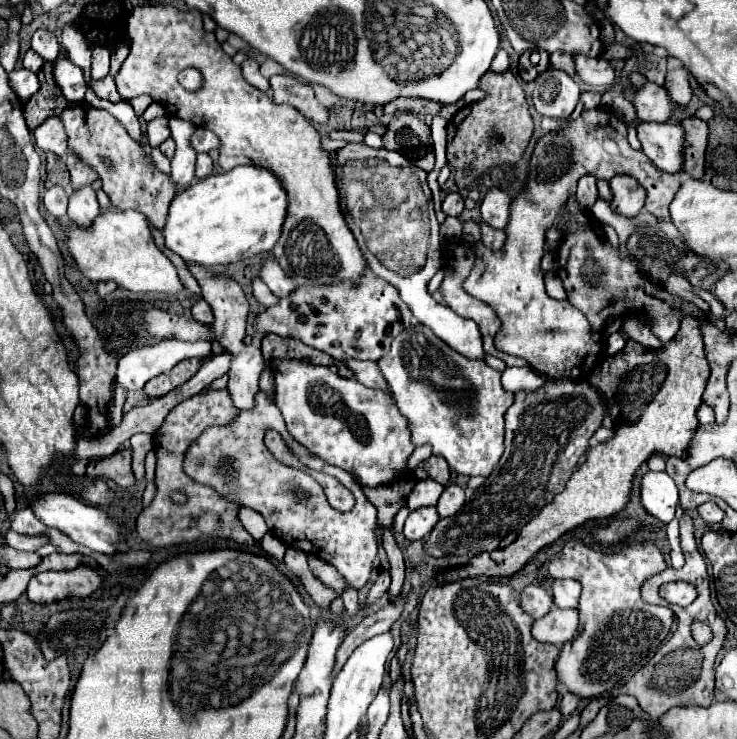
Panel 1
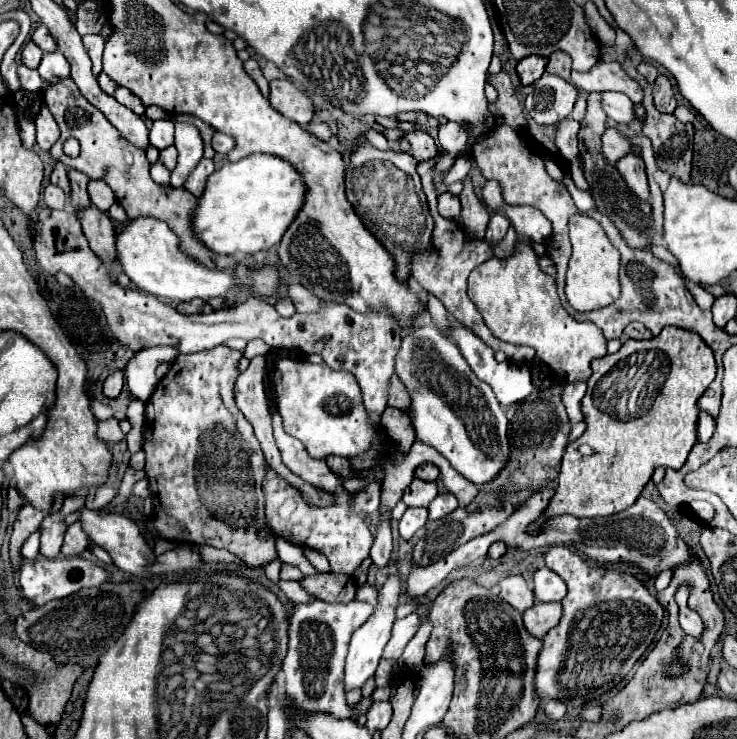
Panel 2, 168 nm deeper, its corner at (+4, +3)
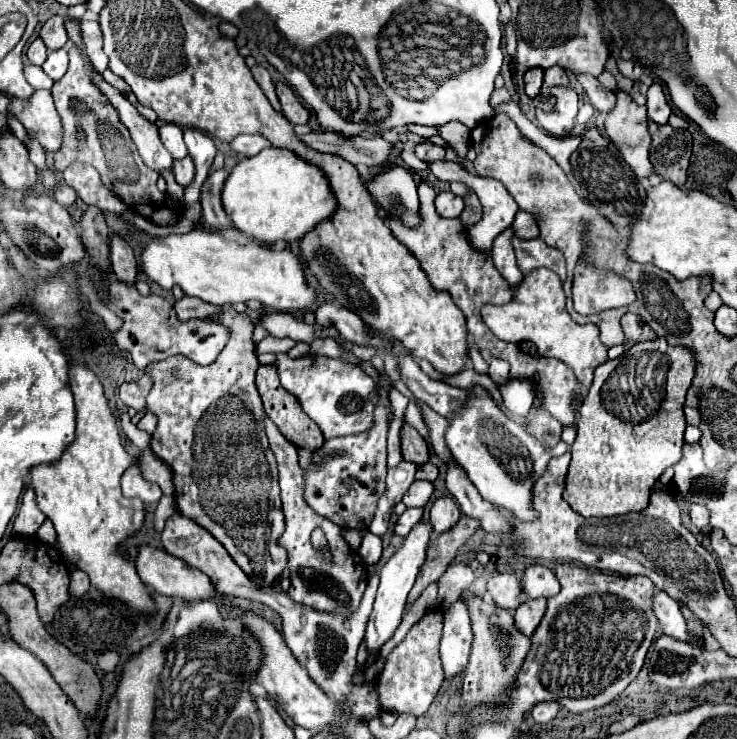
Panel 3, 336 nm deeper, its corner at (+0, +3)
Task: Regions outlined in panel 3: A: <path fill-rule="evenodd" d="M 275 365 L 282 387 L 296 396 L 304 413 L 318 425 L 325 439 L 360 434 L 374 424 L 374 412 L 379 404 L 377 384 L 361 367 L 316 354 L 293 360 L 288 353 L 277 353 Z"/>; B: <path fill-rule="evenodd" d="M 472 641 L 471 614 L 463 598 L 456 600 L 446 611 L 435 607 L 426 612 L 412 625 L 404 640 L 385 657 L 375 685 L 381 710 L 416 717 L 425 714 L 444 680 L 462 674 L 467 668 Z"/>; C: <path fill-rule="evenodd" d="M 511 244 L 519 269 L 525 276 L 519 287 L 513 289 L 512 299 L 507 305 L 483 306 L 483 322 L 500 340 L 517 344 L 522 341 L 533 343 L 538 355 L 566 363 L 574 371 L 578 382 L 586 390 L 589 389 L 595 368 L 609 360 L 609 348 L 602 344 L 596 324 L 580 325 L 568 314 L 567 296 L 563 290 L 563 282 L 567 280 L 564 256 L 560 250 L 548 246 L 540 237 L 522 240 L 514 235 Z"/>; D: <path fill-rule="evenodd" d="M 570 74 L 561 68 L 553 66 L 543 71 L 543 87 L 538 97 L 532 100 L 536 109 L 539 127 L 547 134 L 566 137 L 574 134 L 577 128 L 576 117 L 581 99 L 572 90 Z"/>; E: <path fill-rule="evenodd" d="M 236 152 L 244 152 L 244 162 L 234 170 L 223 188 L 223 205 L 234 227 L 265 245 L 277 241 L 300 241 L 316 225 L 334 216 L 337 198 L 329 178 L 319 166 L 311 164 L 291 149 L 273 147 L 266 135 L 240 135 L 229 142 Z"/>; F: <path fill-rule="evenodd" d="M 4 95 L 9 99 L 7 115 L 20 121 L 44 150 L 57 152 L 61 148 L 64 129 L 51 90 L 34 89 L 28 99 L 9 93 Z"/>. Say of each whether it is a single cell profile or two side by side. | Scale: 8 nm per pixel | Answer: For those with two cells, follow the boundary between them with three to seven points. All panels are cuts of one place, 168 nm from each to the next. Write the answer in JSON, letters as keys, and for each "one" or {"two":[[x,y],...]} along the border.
{"A":"one","B":{"two":[[443,611],[442,633],[438,644],[438,653],[445,678]]},"C":{"two":[[525,275],[536,268],[548,268],[562,282]]},"D":{"two":[[543,85],[557,85],[570,85]]},"E":{"two":[[272,147],[264,147],[254,155],[244,157]]},"F":"one"}

